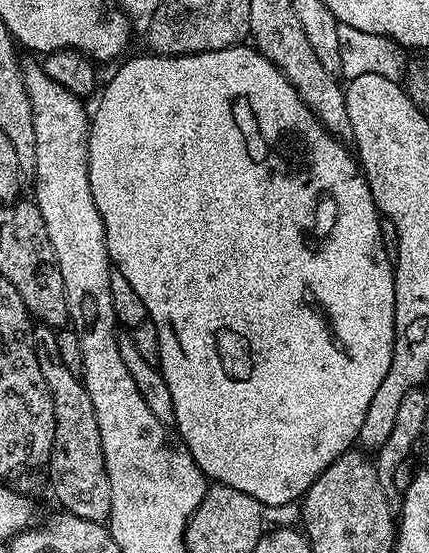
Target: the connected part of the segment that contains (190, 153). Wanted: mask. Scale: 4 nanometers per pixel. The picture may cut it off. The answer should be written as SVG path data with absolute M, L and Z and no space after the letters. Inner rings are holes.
M248 44L233 45L230 49L207 51L206 53L183 53L179 57L164 55L148 55L149 57L133 57L130 61L122 60L116 66L113 78L100 90L101 98L97 101L97 110L92 110L89 127L89 178L91 179L91 195L95 199L95 207L103 219L105 246L109 252L112 268L118 269L125 276L127 283L143 299L143 307L149 312L148 320L153 322L159 335L159 368L167 383L167 391L171 391L173 404L173 420L175 432L181 436L181 442L191 451L195 463L205 473L210 482L227 487L235 487L235 491L243 491L251 495L263 507L269 505L289 505L293 500L304 498L305 493L339 459L339 455L348 453L358 444L363 427L363 418L367 415L367 407L371 407L371 399L375 395L379 383L387 379L387 371L391 367L393 340L395 339L395 283L393 282L394 262L387 259L387 251L383 251L383 239L379 235L379 223L382 216L377 212L377 204L365 181L365 175L354 154L349 153L344 144L332 137L323 128L319 118L305 106L303 99L297 94L297 88L267 60L262 53Z

